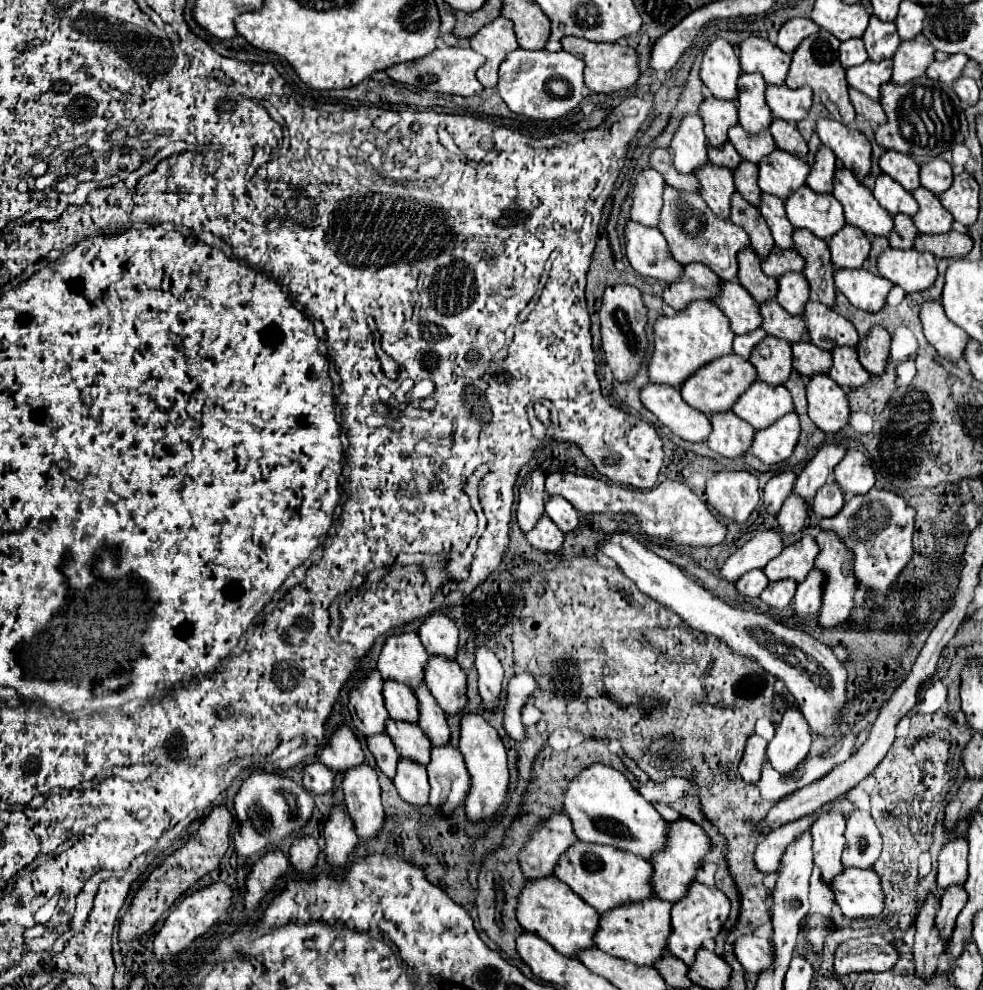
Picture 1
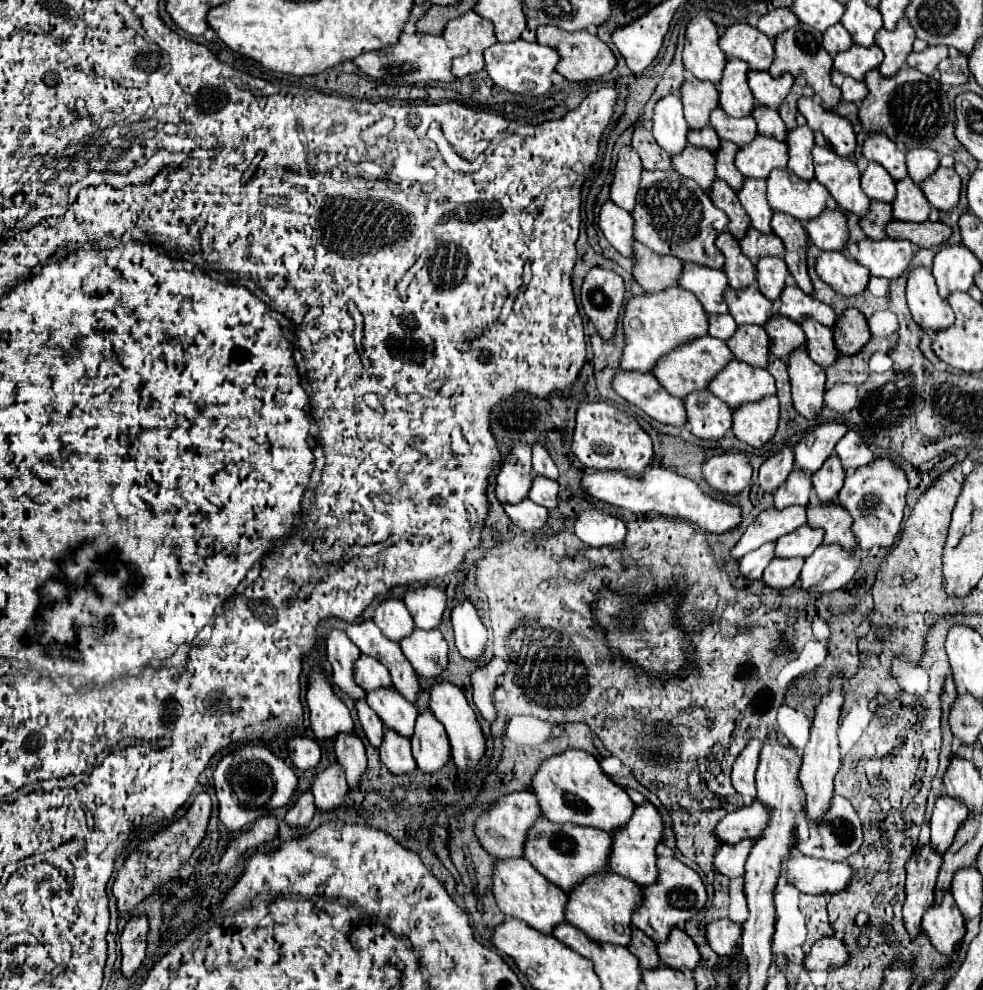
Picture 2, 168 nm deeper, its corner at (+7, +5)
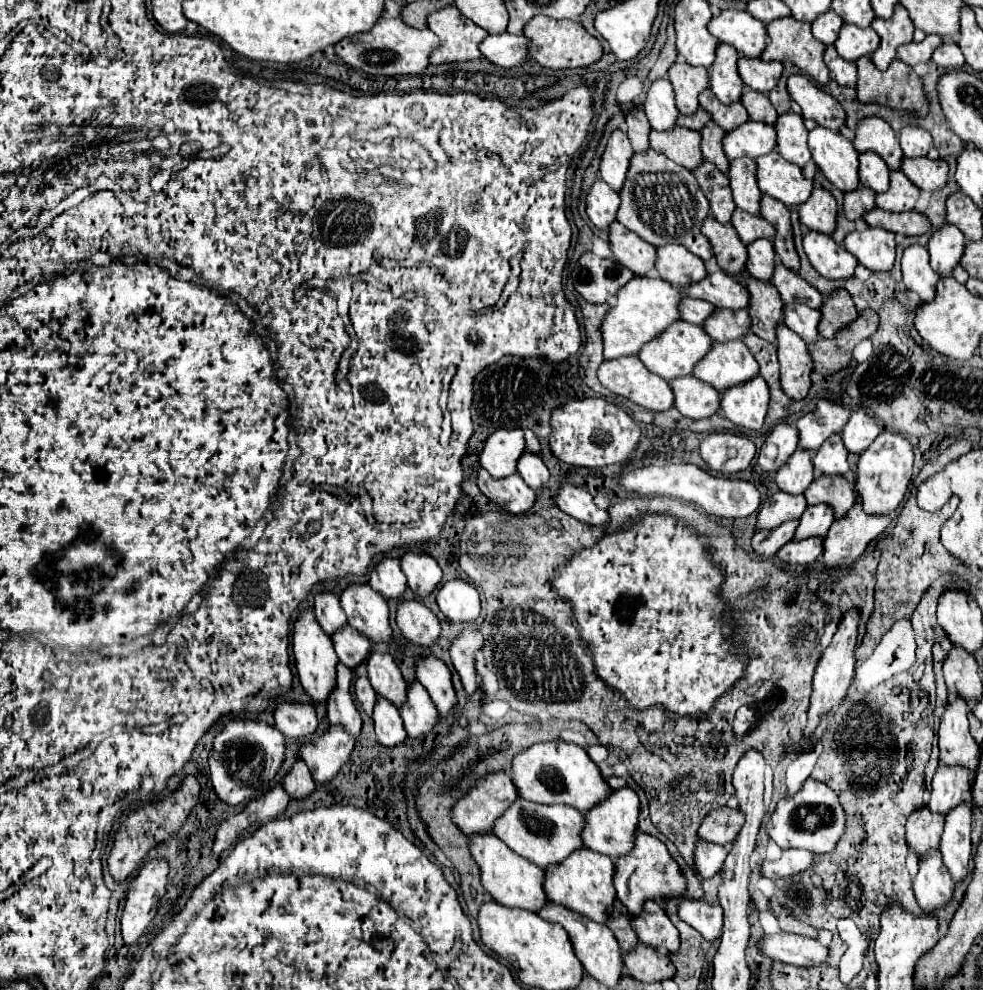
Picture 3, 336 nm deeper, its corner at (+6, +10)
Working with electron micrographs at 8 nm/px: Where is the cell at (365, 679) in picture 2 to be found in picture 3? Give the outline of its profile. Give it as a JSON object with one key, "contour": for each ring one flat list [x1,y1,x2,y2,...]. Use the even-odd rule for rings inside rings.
{"contour":[[349,625,339,629,339,633,335,633,333,645,339,661,349,669,367,663,371,655,371,643,361,633,355,633,355,629,351,629]]}

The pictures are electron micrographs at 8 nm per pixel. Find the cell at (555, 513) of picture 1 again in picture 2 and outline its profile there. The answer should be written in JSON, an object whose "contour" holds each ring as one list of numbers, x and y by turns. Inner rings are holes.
{"contour":[[534,476,530,492,528,492,528,498,534,500,536,504,540,504,540,506,554,508,556,502,558,502,558,482,550,480,550,478]]}

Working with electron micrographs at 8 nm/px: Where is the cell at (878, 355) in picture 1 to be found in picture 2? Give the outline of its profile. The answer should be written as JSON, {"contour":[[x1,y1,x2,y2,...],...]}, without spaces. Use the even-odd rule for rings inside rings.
{"contour":[[856,308,844,310,842,316,836,320,832,332,838,352,846,356,858,354,858,350,862,350,862,346,870,340,870,328,866,324,866,318]]}

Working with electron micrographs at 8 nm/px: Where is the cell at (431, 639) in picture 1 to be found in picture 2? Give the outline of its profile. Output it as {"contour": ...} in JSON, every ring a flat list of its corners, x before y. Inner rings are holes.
{"contour":[[410,586,404,594,404,602,414,618,414,624,422,630,434,630,440,624,446,608,446,594,436,586]]}

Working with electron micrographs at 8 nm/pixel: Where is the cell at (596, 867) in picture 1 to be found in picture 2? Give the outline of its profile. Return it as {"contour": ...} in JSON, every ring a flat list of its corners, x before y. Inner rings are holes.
{"contour":[[538,818,526,836,526,854,524,858,552,884,560,886,564,892,572,890,586,876,592,876,598,870,608,868,612,836,598,828,588,826,572,826,572,824,556,824,546,818]]}

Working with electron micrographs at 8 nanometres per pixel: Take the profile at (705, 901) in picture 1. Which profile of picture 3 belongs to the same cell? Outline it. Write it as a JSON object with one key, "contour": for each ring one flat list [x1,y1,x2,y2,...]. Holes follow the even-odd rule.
{"contour":[[639,833,635,837,633,853,615,861,615,891,617,891,617,899,629,909,629,913,639,915,639,913,643,913,645,901,685,897,687,879,685,879,683,871,679,869,677,861,667,851,663,841,659,841,651,835]]}

